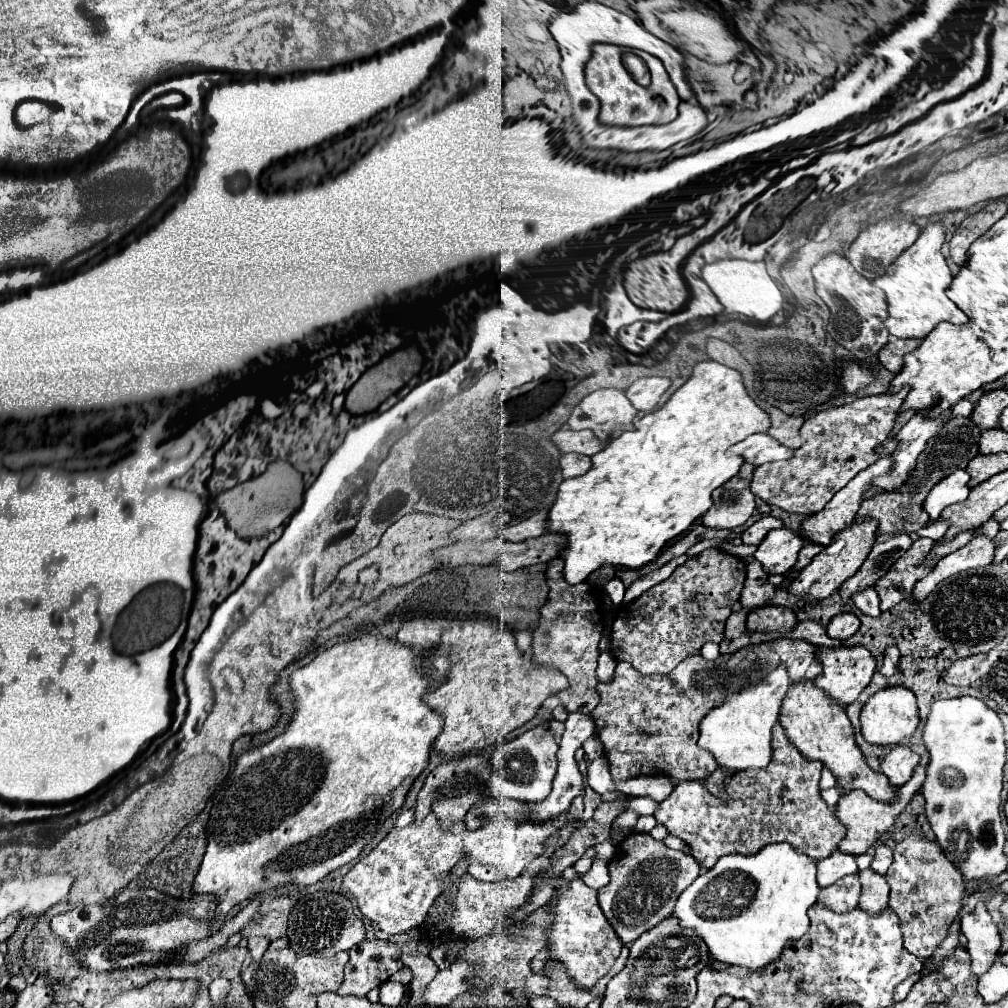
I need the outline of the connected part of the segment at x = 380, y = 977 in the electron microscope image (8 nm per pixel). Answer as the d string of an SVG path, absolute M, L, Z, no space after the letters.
M362 941L350 951L350 961L344 967L344 981L338 995L366 997L368 991L380 987L392 973L404 967L402 951L392 941Z

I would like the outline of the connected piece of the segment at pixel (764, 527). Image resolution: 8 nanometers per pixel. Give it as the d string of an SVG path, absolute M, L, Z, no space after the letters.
M770 515L762 517L742 533L742 541L750 543L750 545L760 545L762 539L766 537L766 533L772 531L772 529L778 529L778 527L784 527L784 523L780 519L770 517Z

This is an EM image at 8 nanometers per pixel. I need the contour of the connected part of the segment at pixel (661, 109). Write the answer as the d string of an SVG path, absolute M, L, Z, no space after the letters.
M596 43L592 47L590 61L584 65L586 85L600 101L600 115L598 115L600 123L636 127L636 125L662 125L662 123L674 121L678 117L680 97L664 69L662 61L650 53L642 53L642 59L648 63L648 69L652 73L652 83L648 87L642 87L624 69L620 57L622 57L622 47Z

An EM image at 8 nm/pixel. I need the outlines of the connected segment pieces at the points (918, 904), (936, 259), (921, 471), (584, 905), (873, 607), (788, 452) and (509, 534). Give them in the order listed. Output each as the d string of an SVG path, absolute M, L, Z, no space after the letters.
M914 833L894 847L894 863L886 873L890 885L890 907L900 917L904 947L918 959L934 953L938 943L946 937L952 919L962 909L966 897L966 881L954 863L950 863L936 843L930 843Z
M942 221L928 223L916 243L908 247L888 269L886 273L876 281L878 287L886 293L888 301L888 319L886 329L890 335L900 339L924 339L938 323L950 321L956 325L962 325L968 321L966 313L952 303L952 299L946 297L946 289L952 281L952 273L948 269L946 257L942 255L942 245L946 241L946 227Z
M956 417L946 423L946 427L928 441L926 451L918 457L918 467L912 475L912 479L894 493L878 493L870 499L866 499L860 507L860 519L874 519L878 523L876 535L894 535L894 531L906 531L908 535L912 531L918 531L926 525L928 515L922 509L922 503L930 491L932 485L936 485L940 479L950 475L956 469L964 469L976 455L978 455L978 441L980 441L980 429L972 423L968 417Z
M570 881L568 889L558 897L554 905L554 925L546 945L552 951L550 959L556 959L568 969L568 975L576 981L576 985L584 989L592 989L594 983L604 977L620 955L622 941L614 935L614 929L604 919L602 909L598 907L598 891L590 889L584 881Z
M870 587L870 589L866 589L866 591L860 591L858 595L854 595L854 605L856 605L862 613L866 613L866 615L870 615L870 617L878 617L878 615L880 615L880 599L878 599L874 587Z
M754 433L754 435L746 437L744 441L732 445L730 453L742 455L748 463L758 467L762 463L790 459L794 455L794 449L782 447L776 439L770 439L770 435L766 435L766 433Z
M548 509L538 511L536 515L528 517L526 521L522 521L518 525L504 527L500 535L508 541L524 541L524 539L530 539L530 537L540 537L542 533L546 533L546 515L548 515Z

